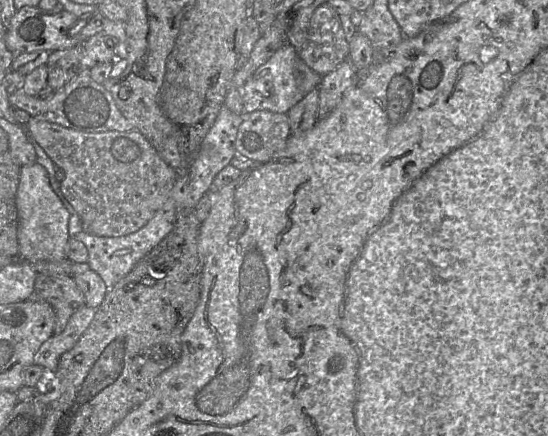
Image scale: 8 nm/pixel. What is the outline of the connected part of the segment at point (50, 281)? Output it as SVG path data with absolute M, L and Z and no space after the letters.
M38 273L34 297L48 303L53 308L54 334L60 334L70 317L85 305L85 297L71 276L49 276Z

